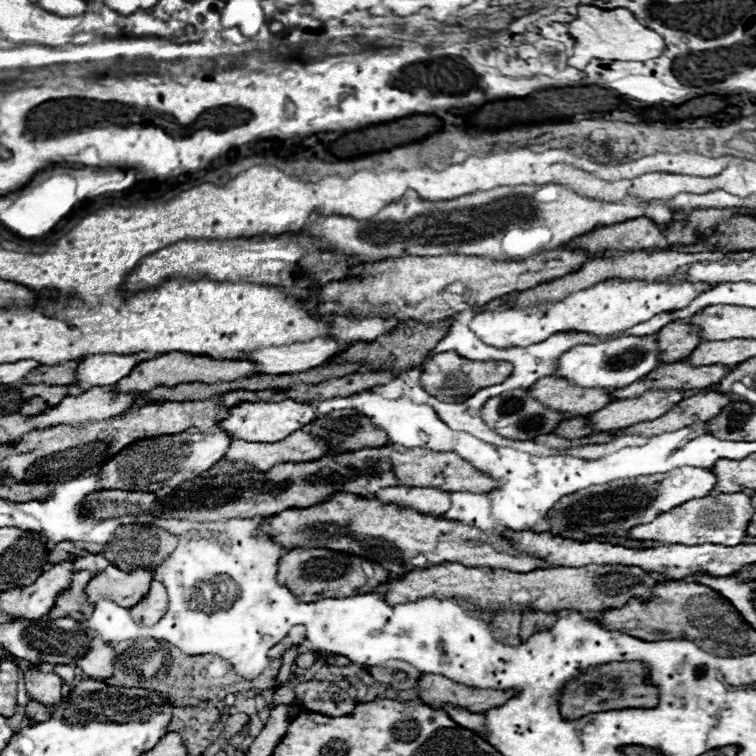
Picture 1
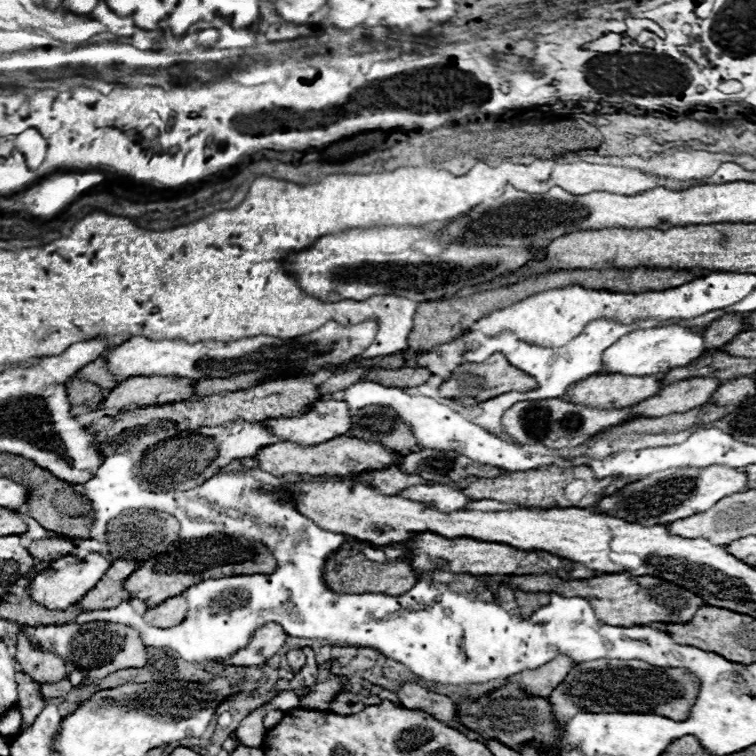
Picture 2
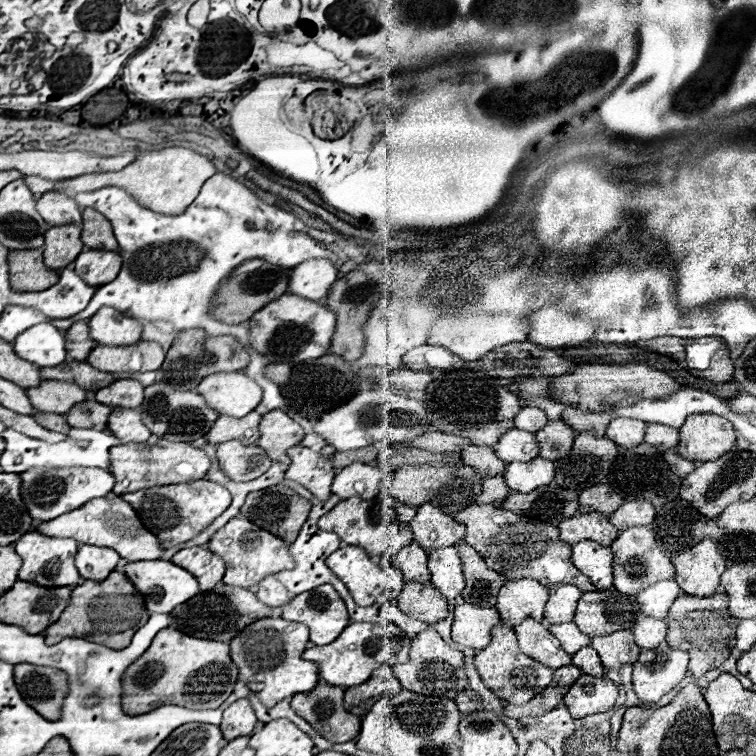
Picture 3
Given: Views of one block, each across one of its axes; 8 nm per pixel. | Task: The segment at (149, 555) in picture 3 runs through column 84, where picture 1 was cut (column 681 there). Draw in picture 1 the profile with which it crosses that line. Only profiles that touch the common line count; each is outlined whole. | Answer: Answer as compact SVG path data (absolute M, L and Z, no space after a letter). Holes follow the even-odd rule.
M710 494L706 498L696 498L692 502L684 502L660 516L656 516L648 524L634 526L626 530L626 536L642 542L662 542L662 544L724 544L736 546L746 536L746 522L750 522L750 514L754 508L750 506L750 496L742 494Z

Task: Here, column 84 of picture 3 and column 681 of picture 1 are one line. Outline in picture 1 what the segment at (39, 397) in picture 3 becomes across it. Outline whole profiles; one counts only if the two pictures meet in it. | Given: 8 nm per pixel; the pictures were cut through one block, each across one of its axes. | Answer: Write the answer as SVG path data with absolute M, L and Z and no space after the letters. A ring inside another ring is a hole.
M650 390L642 394L640 398L630 398L630 400L614 400L602 410L586 416L590 426L596 432L610 432L610 430L620 430L626 428L634 422L644 422L644 420L654 420L666 414L674 404L682 400L680 390Z

